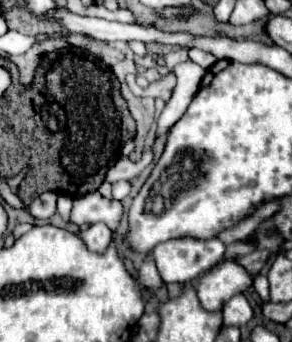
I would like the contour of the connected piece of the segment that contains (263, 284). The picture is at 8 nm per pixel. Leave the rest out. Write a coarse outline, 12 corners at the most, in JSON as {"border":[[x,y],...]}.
{"border":[[257,275],[253,287],[261,301],[269,301],[269,281]]}

